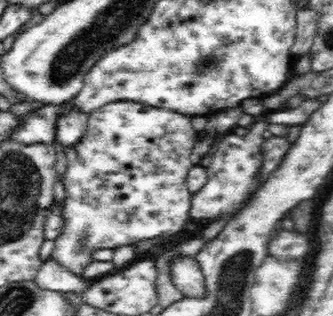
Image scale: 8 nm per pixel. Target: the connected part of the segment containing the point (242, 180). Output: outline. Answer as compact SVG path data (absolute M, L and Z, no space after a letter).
M262 115L255 119L255 123L249 126L246 135L227 133L218 139L218 151L212 155L211 163L206 167L208 180L200 191L191 194L191 208L189 220L204 228L210 221L230 221L246 207L250 199L254 199L254 193L263 184L262 165L264 165L264 137L262 132L268 127Z

